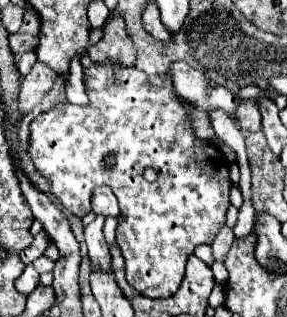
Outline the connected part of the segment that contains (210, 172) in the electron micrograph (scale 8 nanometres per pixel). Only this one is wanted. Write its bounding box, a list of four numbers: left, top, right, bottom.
[29,61,231,297]

